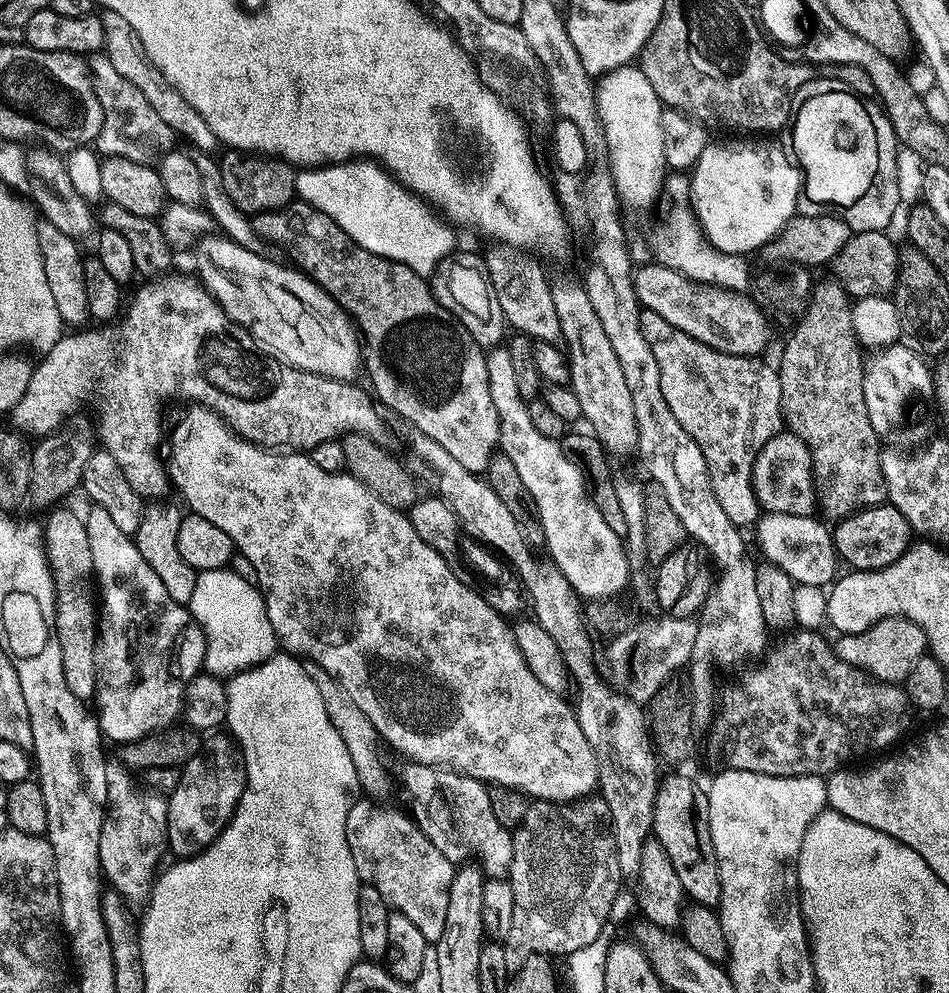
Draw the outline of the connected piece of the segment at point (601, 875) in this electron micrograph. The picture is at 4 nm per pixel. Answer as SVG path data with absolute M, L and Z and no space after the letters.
M589 794L583 798L575 799L571 802L553 802L550 800L532 800L526 810L526 818L512 832L512 861L508 867L507 879L514 890L514 902L516 904L516 924L511 924L510 932L512 940L505 938L503 945L508 949L508 963L512 964L512 973L517 972L516 964L520 960L526 962L526 958L531 956L546 956L549 958L567 958L574 954L574 950L582 950L582 946L590 946L594 938L605 935L604 923L608 920L608 915L612 912L612 903L616 900L616 895L620 892L620 867L618 866L618 854L616 853L616 839L612 829L612 819L610 818L610 806L606 804L603 796L599 794Z

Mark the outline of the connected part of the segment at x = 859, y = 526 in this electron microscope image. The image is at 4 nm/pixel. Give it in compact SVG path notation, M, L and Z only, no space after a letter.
M885 502L875 508L861 509L843 518L833 529L834 547L839 559L855 571L872 571L892 565L912 544L912 529L900 510Z

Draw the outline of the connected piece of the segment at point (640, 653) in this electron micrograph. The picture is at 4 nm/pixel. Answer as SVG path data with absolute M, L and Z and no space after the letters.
M660 614L655 618L644 618L641 624L634 623L623 633L609 641L608 669L613 683L636 704L644 706L658 694L658 690L696 652L700 624L695 619L683 620L671 614Z

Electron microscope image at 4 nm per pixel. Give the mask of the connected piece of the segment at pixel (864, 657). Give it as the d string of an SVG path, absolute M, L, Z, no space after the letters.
M891 616L880 620L861 632L846 632L835 637L834 647L842 662L862 670L866 675L882 681L884 684L903 685L906 674L918 658L926 654L928 639L926 634L914 622L901 616Z

